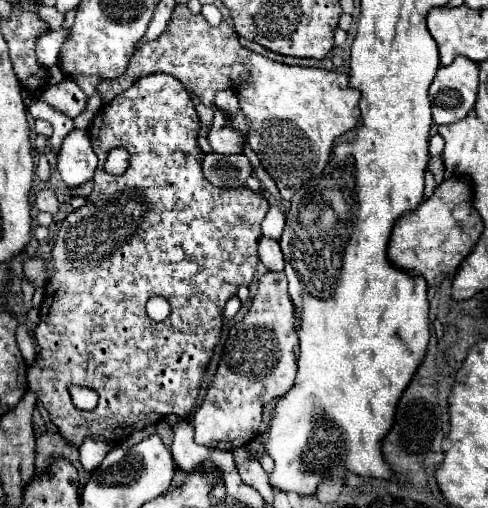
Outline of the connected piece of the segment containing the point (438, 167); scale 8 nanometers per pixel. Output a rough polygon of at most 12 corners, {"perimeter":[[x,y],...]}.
{"perimeter":[[440,156],[430,158],[428,170],[436,184],[446,178],[444,162]]}

